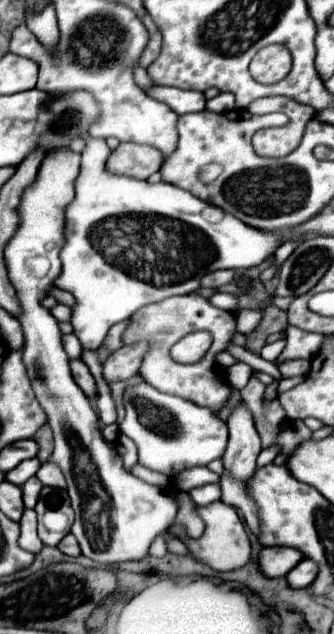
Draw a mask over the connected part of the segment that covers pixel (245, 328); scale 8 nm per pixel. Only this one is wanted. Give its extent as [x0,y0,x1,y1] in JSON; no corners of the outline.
[237,310,261,334]

